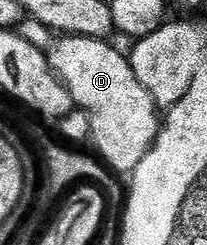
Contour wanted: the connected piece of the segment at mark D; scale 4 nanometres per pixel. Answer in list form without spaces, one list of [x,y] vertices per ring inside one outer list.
[[[69,36],[57,39],[56,49],[50,52],[52,71],[60,77],[65,88],[72,96],[72,103],[77,109],[88,115],[86,127],[90,133],[91,143],[96,143],[100,156],[109,164],[111,171],[116,174],[129,174],[136,171],[138,162],[152,148],[156,136],[162,127],[156,103],[152,101],[144,87],[136,81],[129,57],[124,56],[116,48],[111,48],[108,40],[91,40],[85,36]]]

